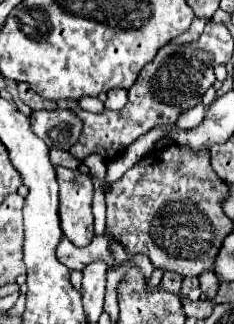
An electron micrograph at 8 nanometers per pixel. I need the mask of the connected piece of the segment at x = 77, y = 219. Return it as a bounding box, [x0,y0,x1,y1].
[56,167,94,247]

